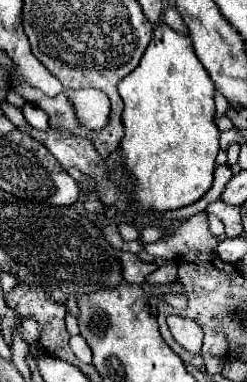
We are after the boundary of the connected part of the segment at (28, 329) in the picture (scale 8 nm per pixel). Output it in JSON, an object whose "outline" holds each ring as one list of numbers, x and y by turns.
{"outline":[[23,318,21,323,21,333,23,334,23,339,28,344,32,344,38,340,41,334,41,327,34,319]]}

